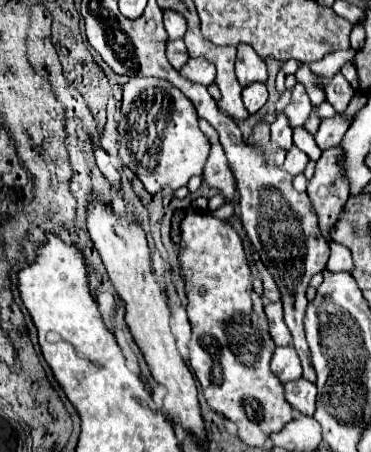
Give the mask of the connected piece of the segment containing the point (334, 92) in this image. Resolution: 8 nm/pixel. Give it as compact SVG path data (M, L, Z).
M343 74L333 76L327 86L325 86L325 94L327 94L327 102L337 110L337 112L345 112L345 108L349 106L351 98L355 96L351 84L345 80Z

